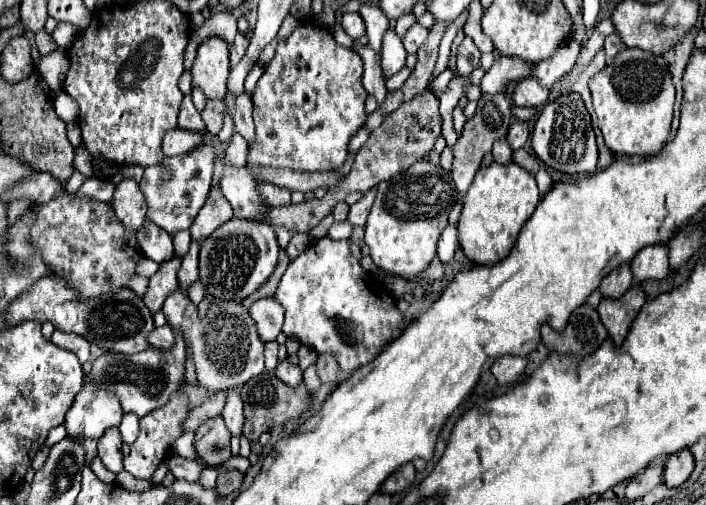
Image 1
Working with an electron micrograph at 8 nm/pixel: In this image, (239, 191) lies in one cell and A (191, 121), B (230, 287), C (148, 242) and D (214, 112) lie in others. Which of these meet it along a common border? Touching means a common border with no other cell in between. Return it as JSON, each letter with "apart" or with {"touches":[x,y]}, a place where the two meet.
{"A":"apart","B":{"touches":[246,218]},"C":"apart","D":"apart"}

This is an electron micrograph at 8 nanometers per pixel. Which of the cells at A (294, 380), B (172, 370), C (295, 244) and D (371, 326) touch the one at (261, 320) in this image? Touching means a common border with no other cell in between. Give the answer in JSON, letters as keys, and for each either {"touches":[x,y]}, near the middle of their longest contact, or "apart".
{"A":"apart","B":"apart","C":"apart","D":{"touches":[284,311]}}

